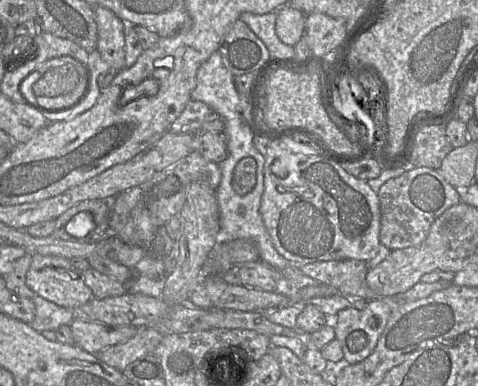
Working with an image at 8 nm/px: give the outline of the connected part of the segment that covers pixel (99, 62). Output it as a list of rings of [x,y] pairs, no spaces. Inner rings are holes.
[[[96,49],[89,52],[88,66],[90,69],[90,92],[83,102],[76,107],[58,113],[42,112],[50,122],[68,121],[91,109],[103,91],[111,84],[118,73],[111,67]]]

